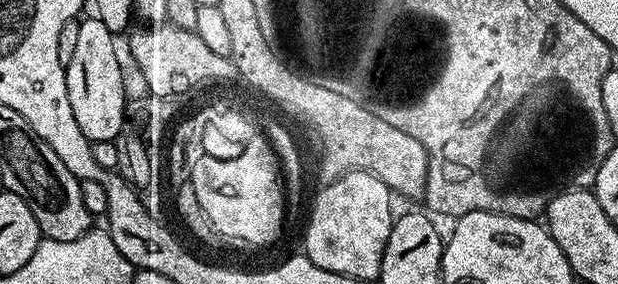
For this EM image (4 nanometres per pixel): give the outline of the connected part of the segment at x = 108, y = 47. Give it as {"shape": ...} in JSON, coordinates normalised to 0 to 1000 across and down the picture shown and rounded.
{"shape":[[[159,56],[136,60],[125,99],[125,158],[118,211],[108,239],[112,370],[131,465],[146,500],[188,496],[199,468],[199,398],[209,356],[209,327],[199,306],[199,232],[193,222],[193,176],[186,165],[188,123],[163,85]]]}

